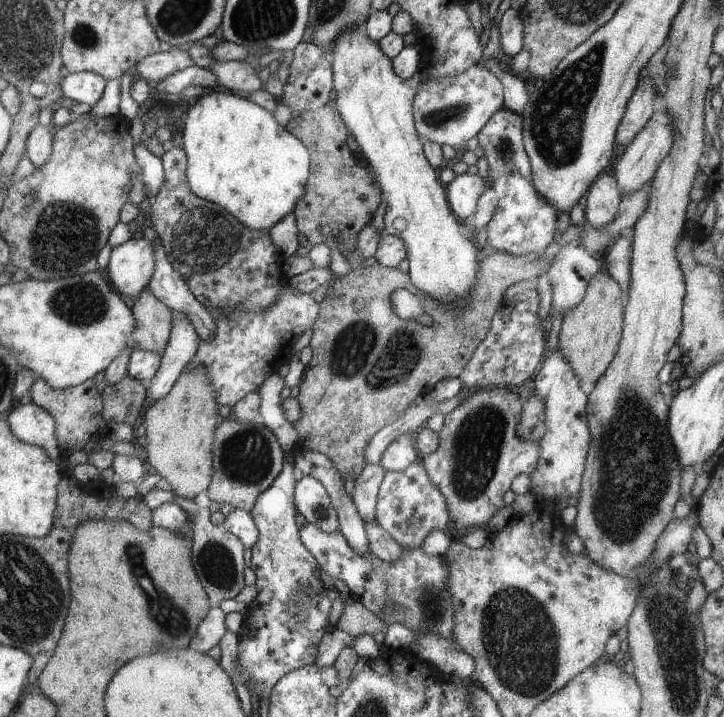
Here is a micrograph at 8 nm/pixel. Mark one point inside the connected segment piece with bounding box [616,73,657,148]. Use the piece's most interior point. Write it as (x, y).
(639, 109)

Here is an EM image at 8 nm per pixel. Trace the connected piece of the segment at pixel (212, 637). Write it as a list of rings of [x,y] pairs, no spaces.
[[[211,607],[196,628],[196,634],[192,636],[189,648],[195,652],[207,652],[215,646],[226,631],[223,625],[224,618],[225,613],[219,607]]]

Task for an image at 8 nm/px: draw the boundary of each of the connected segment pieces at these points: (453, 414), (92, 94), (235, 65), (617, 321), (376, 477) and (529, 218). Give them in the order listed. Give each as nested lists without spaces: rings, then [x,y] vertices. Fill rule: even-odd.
[[[490,388],[479,390],[472,395],[469,395],[460,405],[457,405],[453,410],[450,410],[446,415],[444,415],[444,421],[442,427],[438,430],[438,445],[437,448],[431,453],[420,456],[421,460],[424,462],[424,468],[427,470],[429,478],[431,478],[432,483],[442,492],[443,496],[447,498],[448,512],[450,518],[453,521],[453,530],[459,532],[463,528],[469,528],[469,526],[479,526],[479,524],[485,525],[485,522],[503,506],[503,494],[507,492],[511,487],[511,482],[516,478],[517,475],[525,473],[529,476],[530,472],[533,472],[536,466],[539,464],[539,454],[540,454],[540,444],[537,441],[526,441],[523,440],[516,432],[517,426],[520,422],[520,412],[521,412],[521,402],[519,398],[505,390],[505,388]]]
[[[91,71],[67,72],[61,79],[61,92],[65,93],[65,97],[91,107],[103,94],[103,88],[103,77]]]
[[[213,61],[206,69],[211,69],[216,74],[219,88],[229,89],[235,94],[247,96],[263,84],[257,77],[257,69],[245,61]]]
[[[597,271],[587,283],[583,298],[562,318],[557,348],[568,360],[578,380],[596,382],[612,362],[619,346],[623,300],[617,281],[605,272]]]
[[[369,463],[359,475],[353,478],[350,497],[364,524],[375,523],[376,496],[384,472],[384,468],[378,463]]]
[[[501,108],[476,136],[488,162],[488,183],[497,195],[497,206],[486,224],[487,250],[510,255],[543,255],[553,238],[555,208],[534,188],[531,161],[523,143],[523,117]]]

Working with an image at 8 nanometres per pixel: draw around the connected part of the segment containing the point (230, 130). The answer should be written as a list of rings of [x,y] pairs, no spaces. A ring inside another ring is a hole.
[[[202,94],[186,110],[182,130],[182,145],[187,156],[189,188],[203,200],[221,205],[241,224],[255,230],[265,230],[280,222],[289,211],[295,211],[308,175],[308,150],[297,137],[289,133],[269,114],[269,111],[243,98],[229,94]]]

